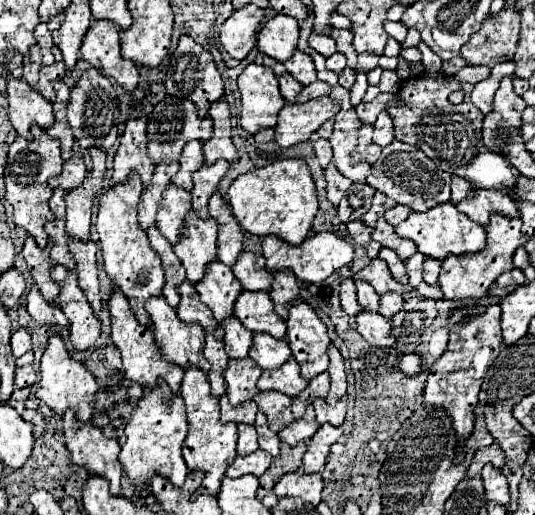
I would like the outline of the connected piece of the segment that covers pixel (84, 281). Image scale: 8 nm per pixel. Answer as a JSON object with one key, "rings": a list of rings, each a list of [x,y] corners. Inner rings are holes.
{"rings":[[[68,237],[68,247],[74,253],[76,259],[76,269],[78,269],[78,281],[80,287],[92,305],[94,313],[98,315],[102,309],[102,299],[100,299],[100,287],[98,287],[98,269],[96,269],[96,243],[90,239],[88,243],[80,243],[80,239]]]}

